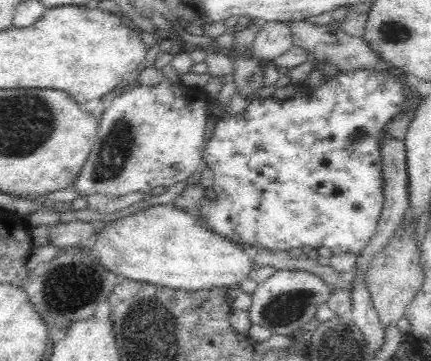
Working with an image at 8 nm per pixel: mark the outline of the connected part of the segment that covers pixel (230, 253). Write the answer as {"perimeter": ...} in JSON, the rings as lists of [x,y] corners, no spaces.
{"perimeter":[[[171,203],[152,204],[144,212],[110,222],[89,246],[91,253],[114,274],[171,289],[234,288],[244,279],[254,277],[256,270],[254,261],[238,243],[220,237],[202,225],[196,215],[188,214]]]}

